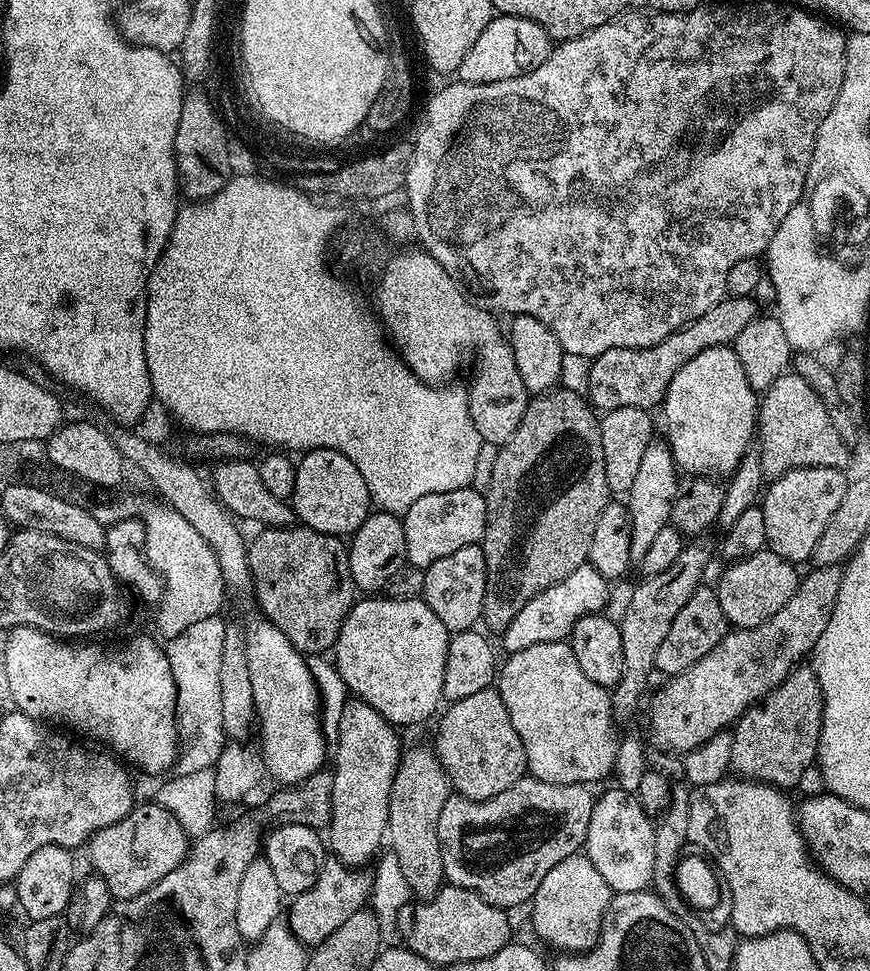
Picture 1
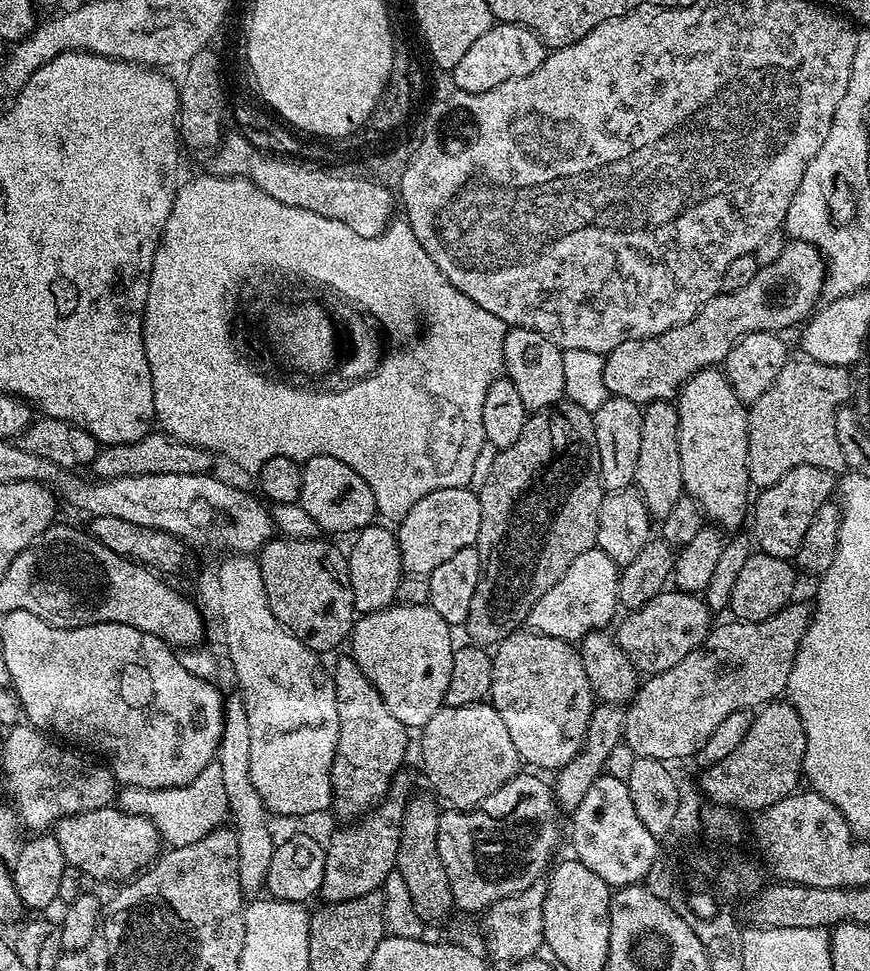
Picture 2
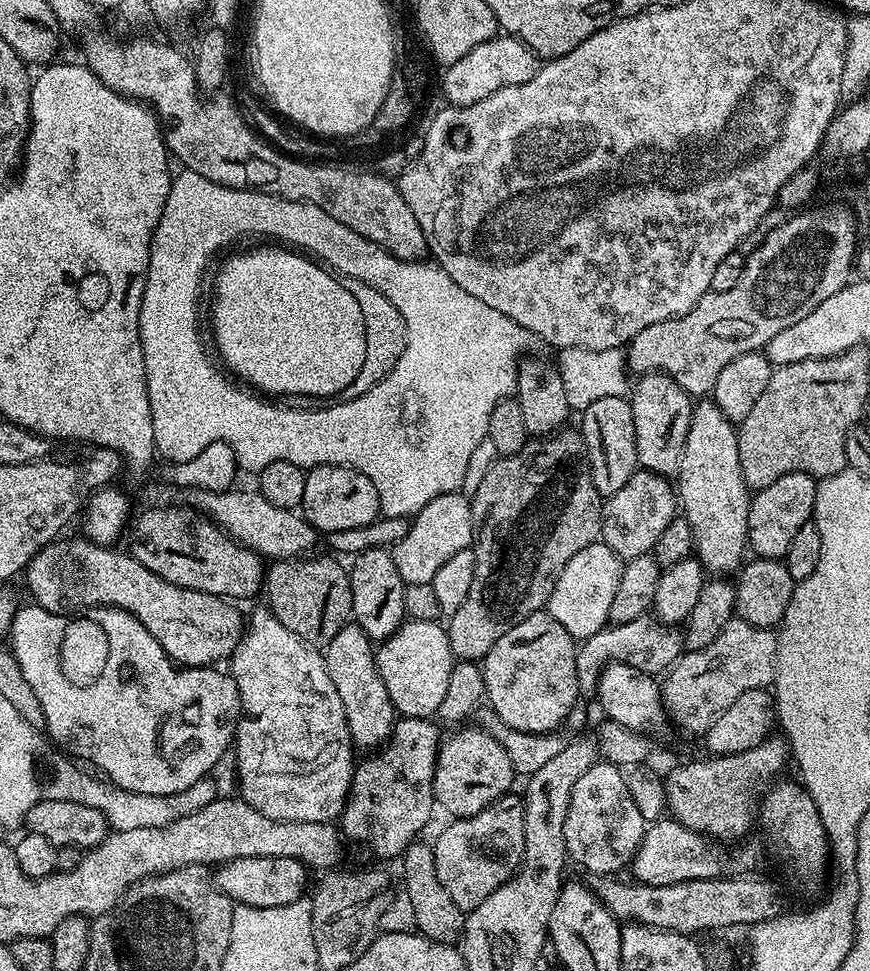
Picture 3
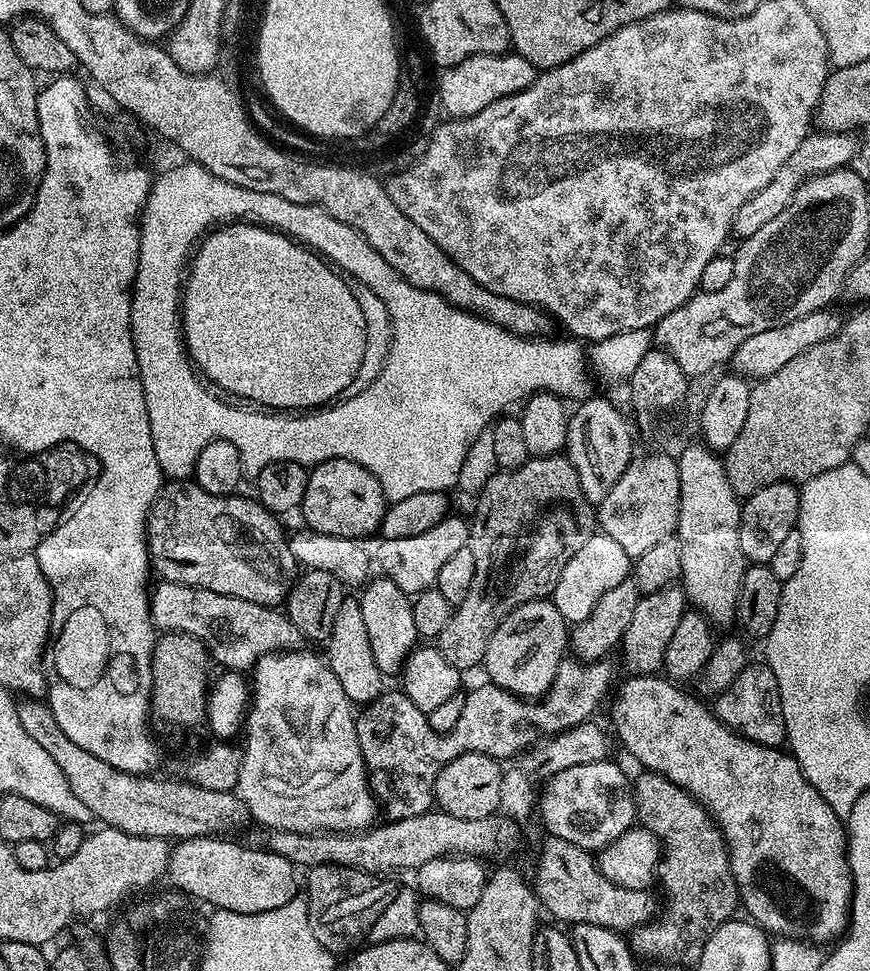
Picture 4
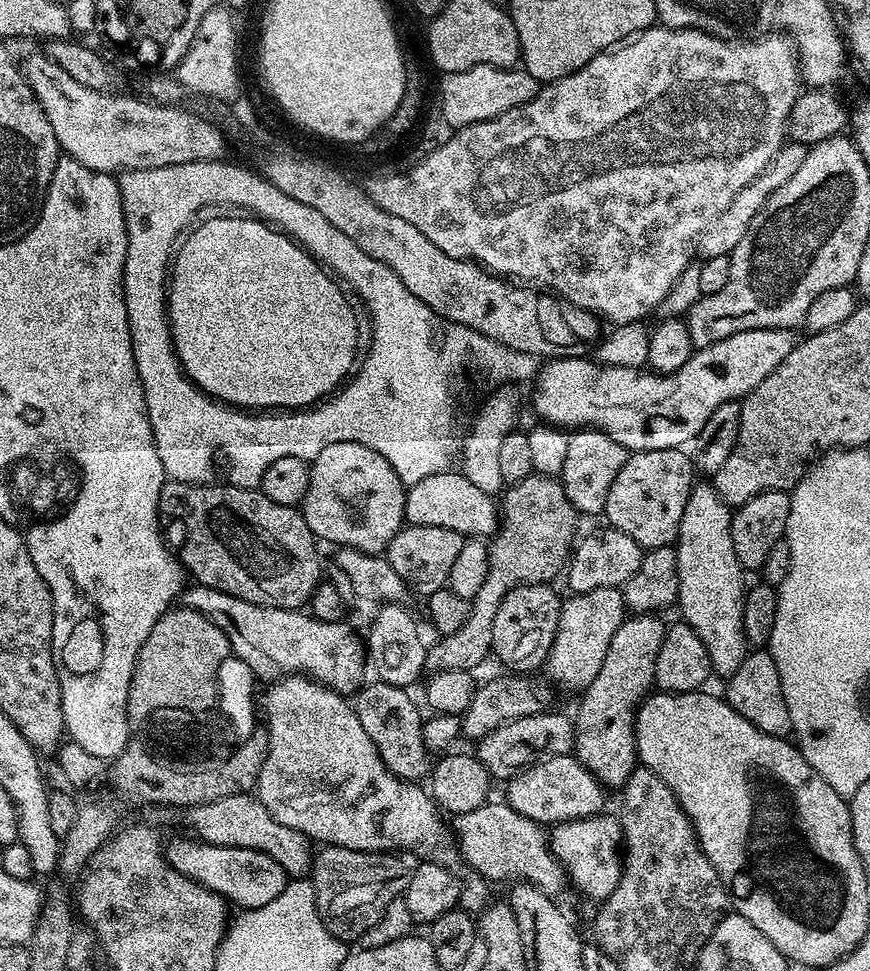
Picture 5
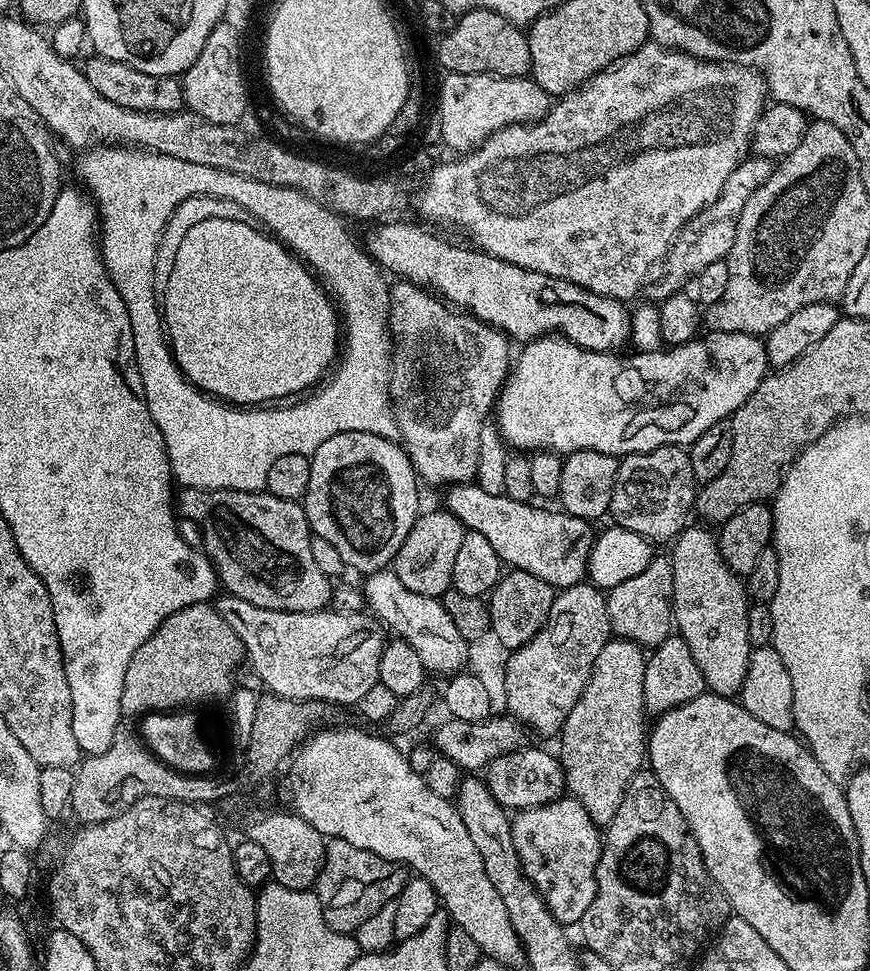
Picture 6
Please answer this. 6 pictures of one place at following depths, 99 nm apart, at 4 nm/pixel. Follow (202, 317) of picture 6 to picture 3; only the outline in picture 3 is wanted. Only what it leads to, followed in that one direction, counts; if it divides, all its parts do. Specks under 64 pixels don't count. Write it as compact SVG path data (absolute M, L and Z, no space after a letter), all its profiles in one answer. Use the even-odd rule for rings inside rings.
M284 246L272 247L276 248L252 248L230 257L216 276L216 289L212 292L212 336L224 359L223 367L233 377L241 376L245 385L253 384L248 386L261 388L256 389L261 393L269 392L264 394L272 398L336 396L332 398L352 400L361 396L390 371L402 350L406 350L408 331L402 314L395 310L364 312L351 290L323 263Z

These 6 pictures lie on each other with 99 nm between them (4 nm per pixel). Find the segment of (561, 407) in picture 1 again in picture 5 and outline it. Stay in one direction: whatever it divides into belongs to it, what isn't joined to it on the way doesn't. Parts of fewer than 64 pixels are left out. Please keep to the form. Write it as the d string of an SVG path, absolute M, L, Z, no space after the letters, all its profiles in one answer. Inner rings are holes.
M533 474L522 478L522 482L507 485L499 497L498 511L500 527L488 544L486 582L474 594L466 622L454 634L440 636L437 644L428 648L424 667L429 673L476 670L492 652L494 614L498 614L502 598L523 584L548 584L565 571L574 548L572 535L576 532L578 513L570 498L566 498L559 479Z

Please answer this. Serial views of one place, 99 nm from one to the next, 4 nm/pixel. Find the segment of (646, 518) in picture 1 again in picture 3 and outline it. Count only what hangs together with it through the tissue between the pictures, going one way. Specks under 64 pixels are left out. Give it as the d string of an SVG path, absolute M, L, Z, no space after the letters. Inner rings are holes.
M645 372L637 380L640 381L637 384L635 381L630 388L637 465L643 471L665 478L679 477L682 450L686 446L686 434L690 430L693 397L664 372Z

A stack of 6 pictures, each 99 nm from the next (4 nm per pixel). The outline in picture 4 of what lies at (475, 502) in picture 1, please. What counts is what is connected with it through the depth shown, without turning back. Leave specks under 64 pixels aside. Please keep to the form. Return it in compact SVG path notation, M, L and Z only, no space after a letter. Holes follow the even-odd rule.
M455 514L445 516L442 522L430 526L426 534L414 534L410 538L390 538L381 539L380 545L374 548L374 560L380 563L380 568L387 579L398 586L398 590L415 594L424 592L427 588L436 586L436 579L442 570L442 565L452 557L457 550L468 547L468 537L470 535L470 524Z

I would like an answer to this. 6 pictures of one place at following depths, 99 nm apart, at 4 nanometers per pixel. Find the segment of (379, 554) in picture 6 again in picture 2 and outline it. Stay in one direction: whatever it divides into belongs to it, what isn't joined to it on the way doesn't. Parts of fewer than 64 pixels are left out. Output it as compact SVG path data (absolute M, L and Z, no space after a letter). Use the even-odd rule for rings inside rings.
M315 456L303 461L302 467L302 494L298 503L304 507L306 514L310 514L310 518L314 518L314 522L318 522L321 533L355 534L377 519L374 494L366 478L358 478L358 474L354 474L346 462L338 462L338 458L329 456Z

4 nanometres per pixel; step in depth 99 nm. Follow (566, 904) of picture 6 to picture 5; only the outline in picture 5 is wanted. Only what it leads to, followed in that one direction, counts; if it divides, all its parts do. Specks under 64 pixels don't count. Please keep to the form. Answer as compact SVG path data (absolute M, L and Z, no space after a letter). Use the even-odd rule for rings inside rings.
M601 814L587 816L581 820L568 820L565 824L555 825L550 832L552 852L564 867L564 875L584 896L589 896L595 902L602 902L610 894L614 894L614 886L618 886L620 865L622 863L622 833L620 822L615 815Z

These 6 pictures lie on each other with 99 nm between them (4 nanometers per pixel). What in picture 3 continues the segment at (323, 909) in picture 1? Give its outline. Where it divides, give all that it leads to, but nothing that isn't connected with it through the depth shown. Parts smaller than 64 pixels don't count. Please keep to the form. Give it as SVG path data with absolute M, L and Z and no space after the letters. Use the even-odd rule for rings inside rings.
M423 716L397 719L383 747L373 751L369 760L355 765L352 790L338 817L338 824L349 841L361 840L384 860L391 856L403 857L409 844L419 837L416 835L432 820L436 749L442 739L442 732L432 723Z

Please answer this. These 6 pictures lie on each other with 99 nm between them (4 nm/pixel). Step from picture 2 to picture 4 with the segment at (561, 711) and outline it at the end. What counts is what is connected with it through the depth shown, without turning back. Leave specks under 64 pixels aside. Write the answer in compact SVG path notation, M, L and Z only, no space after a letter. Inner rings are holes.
M548 598L531 600L518 606L518 610L511 612L498 626L498 630L494 630L494 638L490 638L490 646L486 646L482 668L488 671L487 679L499 688L521 698L540 698L552 687L569 648L570 625L562 618L562 614L558 614L558 606L554 606Z

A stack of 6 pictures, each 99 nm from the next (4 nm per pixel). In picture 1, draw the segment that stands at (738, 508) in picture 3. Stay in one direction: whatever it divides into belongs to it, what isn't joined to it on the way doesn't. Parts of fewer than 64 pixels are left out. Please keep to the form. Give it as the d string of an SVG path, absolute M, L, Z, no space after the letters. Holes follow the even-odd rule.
M725 346L702 350L702 354L694 354L678 374L674 374L674 382L664 395L662 413L664 412L664 432L666 443L672 452L677 469L688 471L692 476L709 478L731 477L745 452L749 451L754 433L758 428L758 393L746 382L746 374L742 374L742 362L738 362L735 347Z

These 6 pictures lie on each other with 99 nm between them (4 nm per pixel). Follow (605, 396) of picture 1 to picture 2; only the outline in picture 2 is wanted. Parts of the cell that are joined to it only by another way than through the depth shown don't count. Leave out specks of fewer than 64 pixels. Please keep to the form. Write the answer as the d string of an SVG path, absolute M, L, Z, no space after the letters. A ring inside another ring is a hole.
M789 239L787 243L788 245L769 264L761 263L758 274L754 274L754 279L747 286L742 286L742 290L721 292L719 296L706 302L706 306L702 306L698 314L690 318L690 322L674 326L662 334L645 340L631 340L622 342L622 346L614 346L614 350L603 357L604 384L608 395L626 398L641 406L647 406L656 400L672 400L691 376L707 368L723 365L732 347L746 334L755 332L780 334L785 331L783 328L792 328L796 323L799 325L817 307L816 299L821 299L826 261L810 242Z

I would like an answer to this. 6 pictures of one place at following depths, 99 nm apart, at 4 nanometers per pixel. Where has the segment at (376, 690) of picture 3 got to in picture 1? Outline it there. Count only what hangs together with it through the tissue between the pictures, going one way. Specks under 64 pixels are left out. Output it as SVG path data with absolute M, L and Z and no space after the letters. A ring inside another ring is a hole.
M352 698L345 704L342 718L339 719L339 730L334 738L336 752L332 766L331 816L326 827L326 840L333 857L348 867L360 868L369 859L370 862L381 849L387 835L390 786L393 785L394 774L402 755L402 747L400 748L396 732L395 725L382 718L364 700Z

